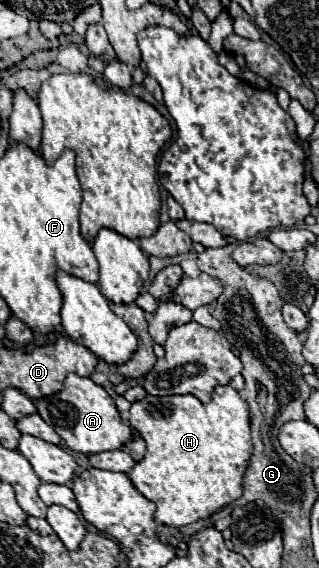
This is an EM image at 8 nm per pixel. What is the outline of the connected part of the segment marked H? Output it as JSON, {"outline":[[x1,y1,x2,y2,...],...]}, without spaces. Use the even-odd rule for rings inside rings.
{"outline":[[219,386,219,388,215,388,209,404,201,404,201,402,195,400,195,396,191,396,191,394,187,394,187,396,161,396,161,398,157,398,157,396,147,396,145,400,133,402,127,420,129,420,129,426,135,428,135,430,143,436,143,440,147,442,147,452,145,452,143,460,137,462,137,464,133,466,133,470,131,470,127,476,129,476,129,480,133,482,133,486,137,488,137,492,139,492,141,496,145,496,147,500,151,500,151,502,157,506,155,516,153,516,157,524,165,524,165,526,171,526,171,528,181,528,181,526,187,526,187,524,191,524,191,522,203,520,203,518,211,516,213,512,217,512,219,508,223,508,223,506,227,506,227,504,233,504,235,500,241,498,241,494,243,494,243,484,241,484,241,480,243,480,243,474,245,474,249,456,251,456,251,452,253,452,253,444,251,444,251,428,249,428,249,408,247,408,247,404,239,398,239,394,237,394,231,386]]}

